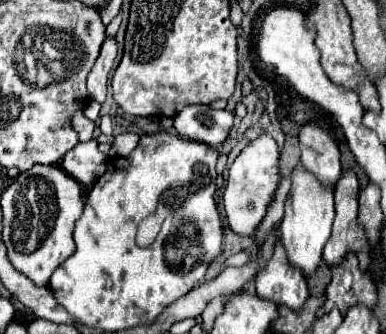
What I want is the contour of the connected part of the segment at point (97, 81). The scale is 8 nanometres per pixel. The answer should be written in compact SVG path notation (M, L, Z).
M105 39L101 53L97 57L97 63L93 65L93 71L87 75L87 91L89 99L103 103L107 95L107 75L113 67L113 59L117 55L117 45L115 39Z

